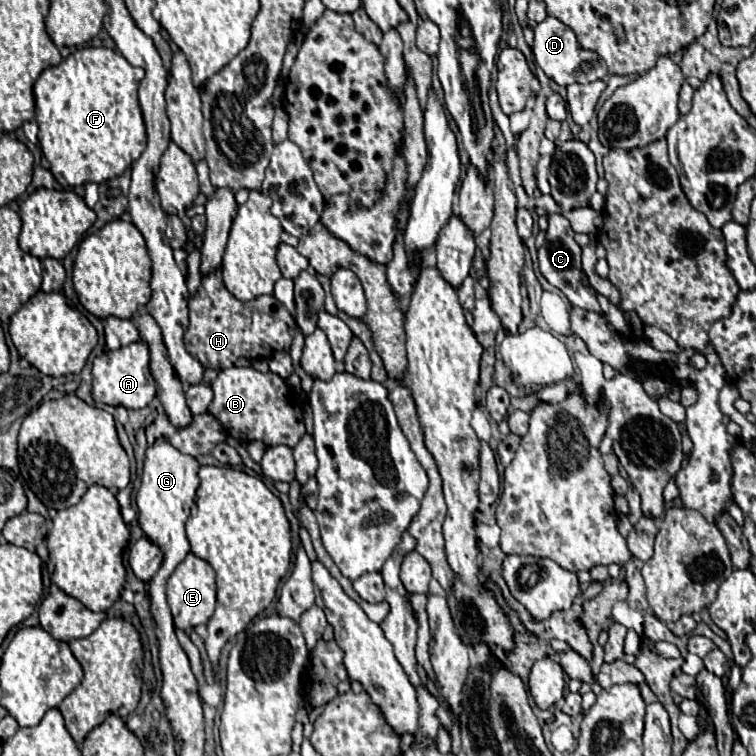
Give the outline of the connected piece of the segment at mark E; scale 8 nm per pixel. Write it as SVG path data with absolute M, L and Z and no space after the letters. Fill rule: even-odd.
M188 553L186 561L182 561L182 565L178 565L178 569L172 573L170 581L168 581L168 605L172 609L172 617L174 617L174 625L182 631L190 631L196 625L206 625L208 619L214 613L214 605L216 605L216 583L214 583L214 569L194 557L192 553Z

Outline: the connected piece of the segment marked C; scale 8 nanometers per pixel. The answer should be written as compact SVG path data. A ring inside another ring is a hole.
M548 215L548 233L544 245L538 249L540 259L540 271L546 277L546 281L554 287L558 287L572 305L584 307L588 311L600 313L600 303L596 299L596 291L584 283L584 269L582 269L582 249L574 241L574 231L566 217L562 215Z

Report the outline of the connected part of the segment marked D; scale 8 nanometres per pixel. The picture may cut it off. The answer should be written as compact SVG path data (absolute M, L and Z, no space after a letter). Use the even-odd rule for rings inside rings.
M546 17L542 23L536 25L532 51L534 51L538 67L542 67L542 71L562 87L568 87L572 83L590 83L596 79L604 79L608 75L606 63L594 51L578 49L576 35L572 33L572 29L562 25L554 17Z

